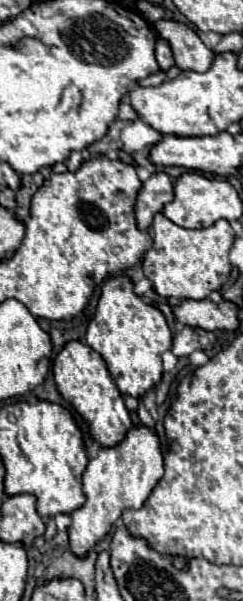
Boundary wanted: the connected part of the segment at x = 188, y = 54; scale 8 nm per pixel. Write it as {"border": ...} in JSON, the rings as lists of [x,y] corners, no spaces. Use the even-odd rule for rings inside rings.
{"border":[[[160,20],[154,24],[158,36],[166,38],[172,46],[176,66],[180,70],[206,72],[214,60],[214,52],[204,46],[198,34],[186,24],[174,20]]]}

